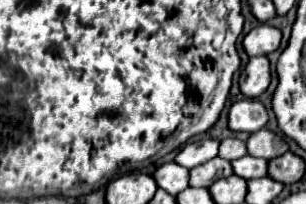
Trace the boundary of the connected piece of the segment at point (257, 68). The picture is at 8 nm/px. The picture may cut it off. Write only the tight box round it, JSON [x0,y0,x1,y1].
[239,56,271,98]

